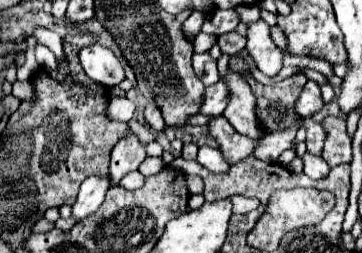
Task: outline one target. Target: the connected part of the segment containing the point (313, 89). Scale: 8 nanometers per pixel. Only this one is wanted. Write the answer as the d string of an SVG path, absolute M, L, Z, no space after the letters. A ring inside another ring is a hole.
M309 80L305 84L305 90L301 92L301 98L297 102L297 112L301 116L315 116L323 108L323 98L321 98L321 88L317 86L315 80Z

